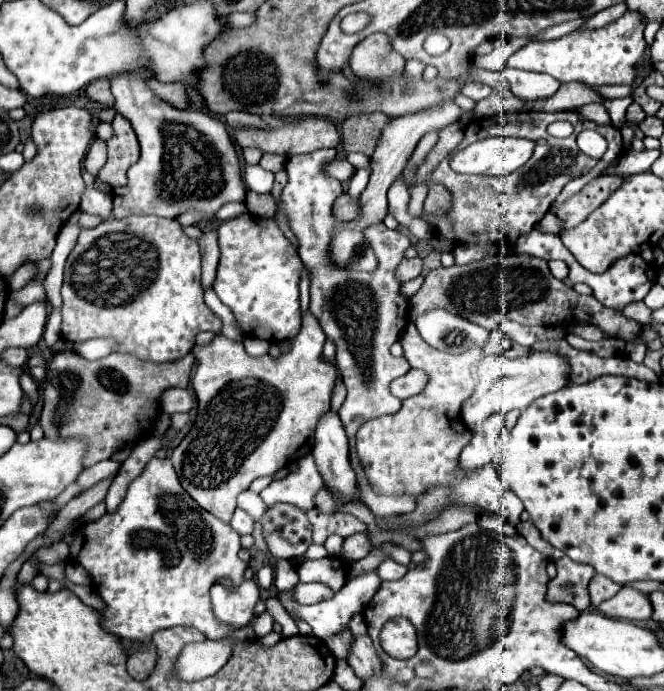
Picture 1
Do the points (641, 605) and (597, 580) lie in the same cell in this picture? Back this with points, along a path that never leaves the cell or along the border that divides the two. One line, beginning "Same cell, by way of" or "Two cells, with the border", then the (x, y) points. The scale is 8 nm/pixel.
Two cells, with the border (597, 609), (600, 603), (614, 597), (621, 589), (621, 586)

